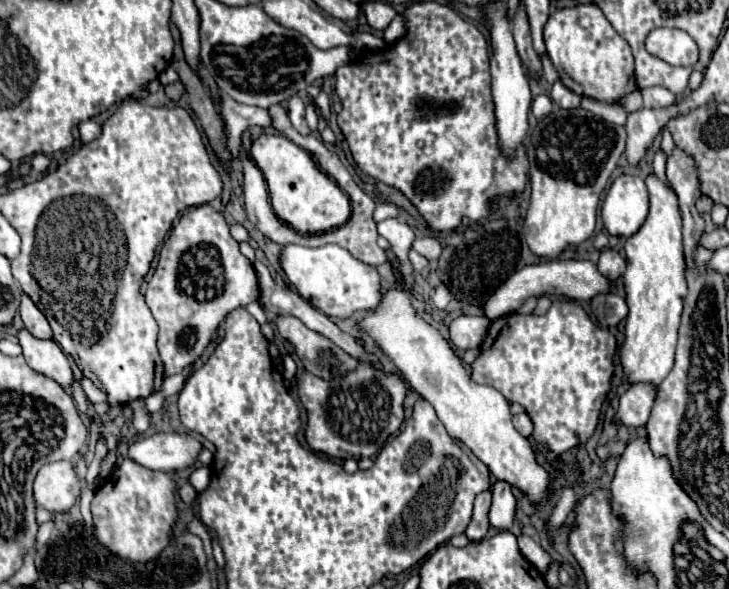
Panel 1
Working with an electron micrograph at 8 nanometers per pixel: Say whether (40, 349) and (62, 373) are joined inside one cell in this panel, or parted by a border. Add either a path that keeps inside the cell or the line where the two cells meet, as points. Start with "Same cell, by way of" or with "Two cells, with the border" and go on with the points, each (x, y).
Same cell, by way of (54, 360)

